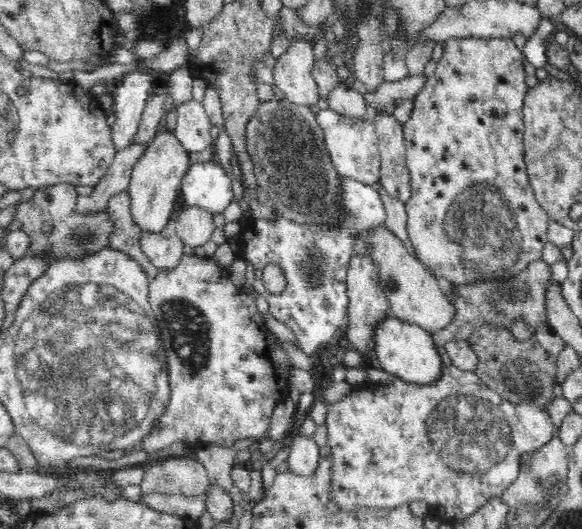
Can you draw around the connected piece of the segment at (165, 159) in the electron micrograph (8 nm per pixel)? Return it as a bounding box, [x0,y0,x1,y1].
[129,132,191,232]

